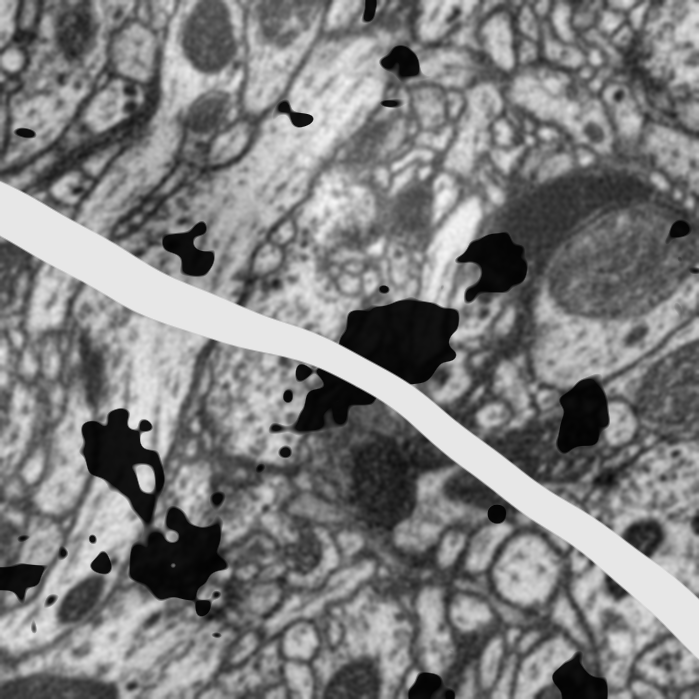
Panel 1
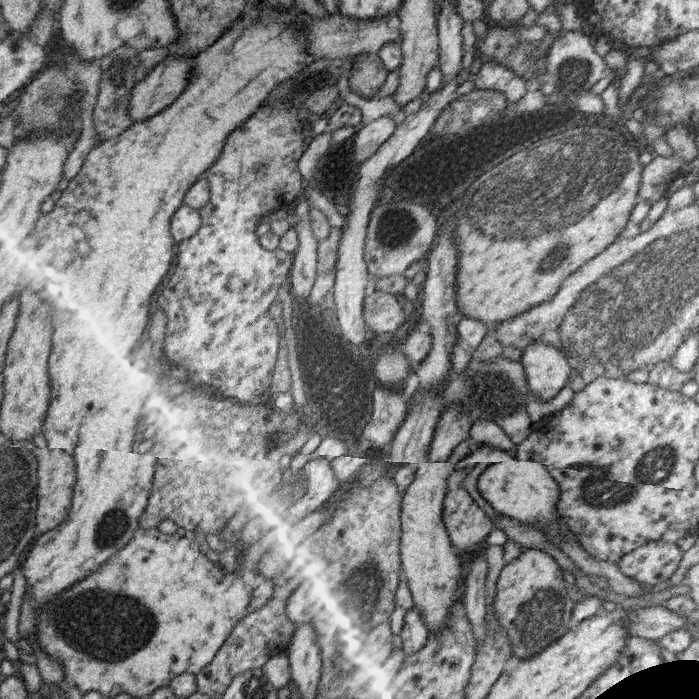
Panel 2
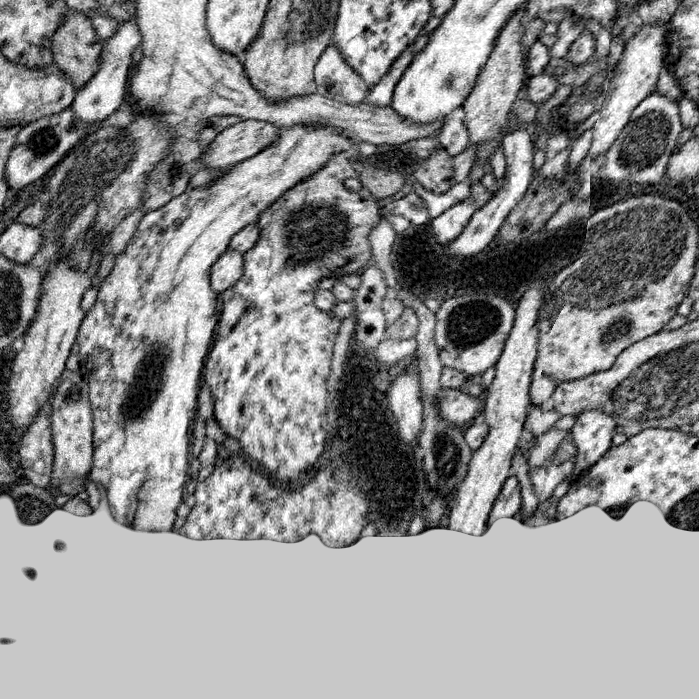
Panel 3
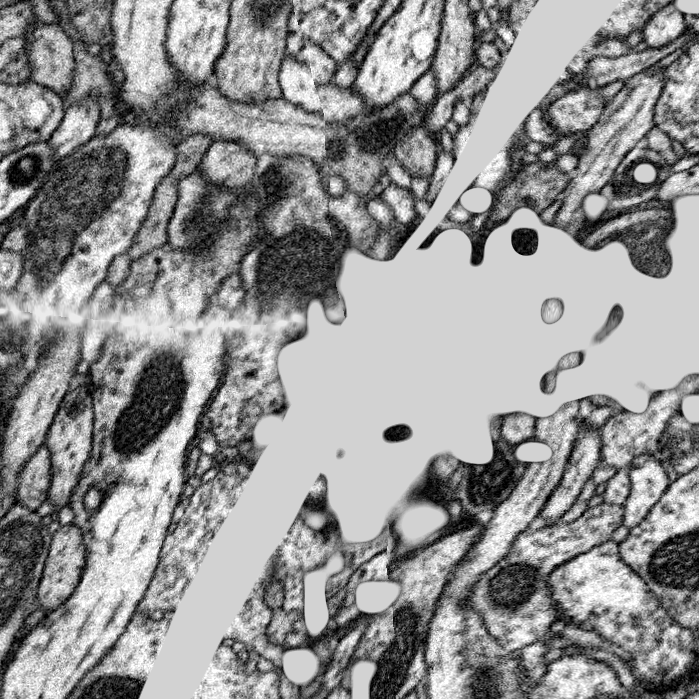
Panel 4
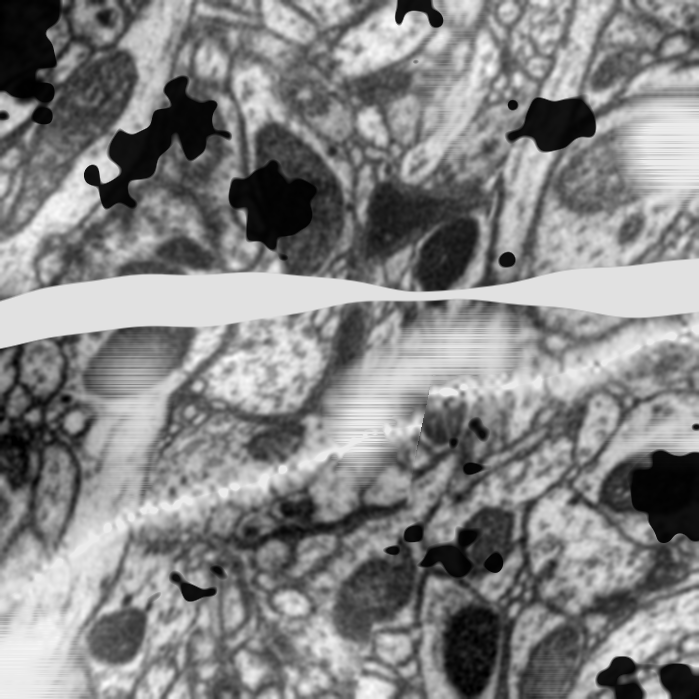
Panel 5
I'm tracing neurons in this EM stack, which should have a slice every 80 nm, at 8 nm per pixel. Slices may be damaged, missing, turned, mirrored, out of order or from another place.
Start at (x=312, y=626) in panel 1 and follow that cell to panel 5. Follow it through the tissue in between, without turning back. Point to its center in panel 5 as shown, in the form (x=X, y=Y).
(x=292, y=603)

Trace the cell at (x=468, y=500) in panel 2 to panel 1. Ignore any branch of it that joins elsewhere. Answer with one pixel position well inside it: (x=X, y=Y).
(x=470, y=616)

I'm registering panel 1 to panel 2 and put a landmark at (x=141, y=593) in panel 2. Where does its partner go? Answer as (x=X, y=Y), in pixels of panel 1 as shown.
(x=103, y=667)

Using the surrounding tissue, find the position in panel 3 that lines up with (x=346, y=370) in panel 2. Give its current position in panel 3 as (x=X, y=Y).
(x=397, y=458)

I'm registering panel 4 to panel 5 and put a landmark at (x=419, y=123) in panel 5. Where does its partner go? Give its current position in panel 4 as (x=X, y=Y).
(x=437, y=162)

